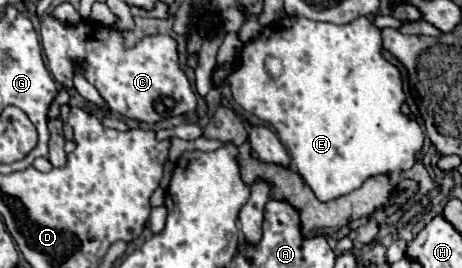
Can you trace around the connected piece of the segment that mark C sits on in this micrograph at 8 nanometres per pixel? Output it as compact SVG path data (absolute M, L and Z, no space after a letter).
M42 18L42 48L48 52L48 70L64 88L72 88L76 70L96 86L112 112L118 112L136 122L156 124L170 116L180 116L196 108L196 92L178 64L176 40L170 36L144 36L132 48L124 46L122 32L98 24L94 20L80 20L78 24L64 24L56 18Z

